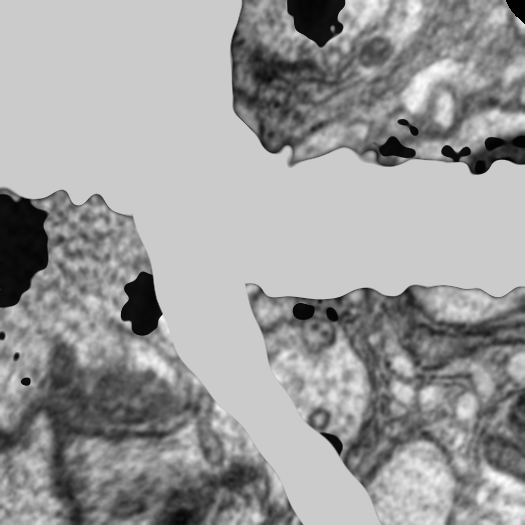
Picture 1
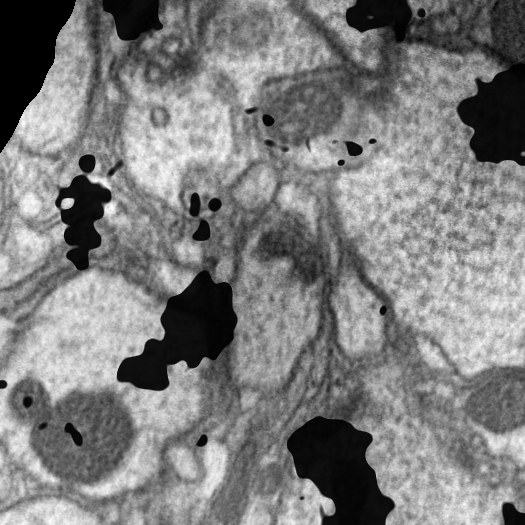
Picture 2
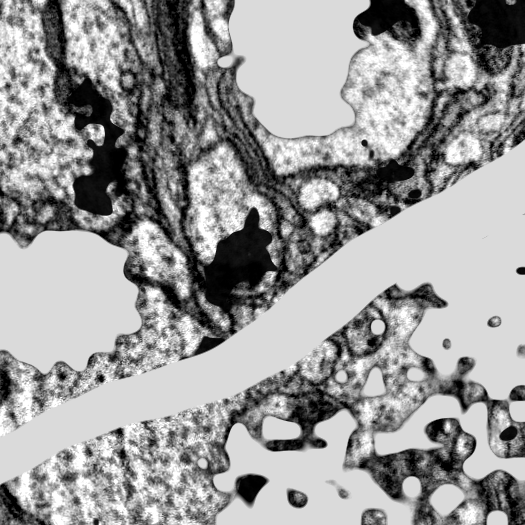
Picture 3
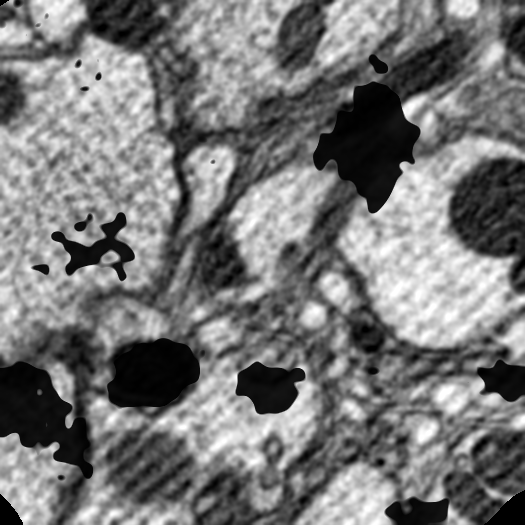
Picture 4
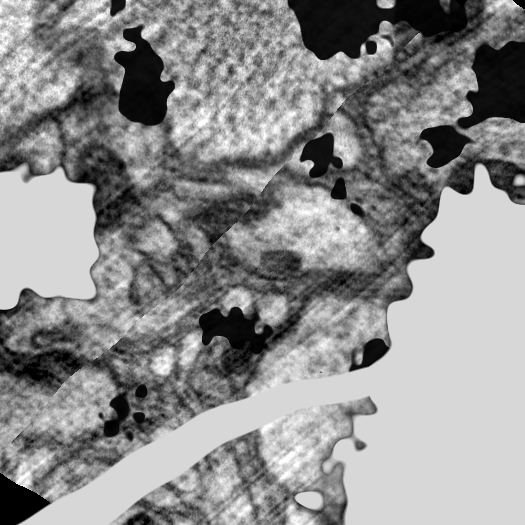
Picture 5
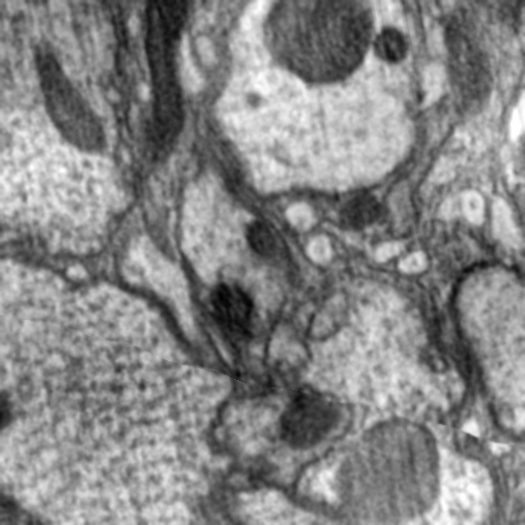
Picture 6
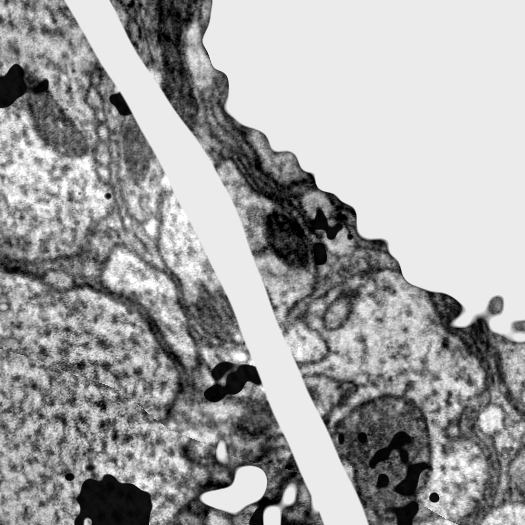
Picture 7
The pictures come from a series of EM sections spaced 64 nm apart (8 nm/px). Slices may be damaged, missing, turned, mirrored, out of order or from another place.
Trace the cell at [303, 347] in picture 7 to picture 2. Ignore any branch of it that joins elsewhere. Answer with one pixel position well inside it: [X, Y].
[254, 189]

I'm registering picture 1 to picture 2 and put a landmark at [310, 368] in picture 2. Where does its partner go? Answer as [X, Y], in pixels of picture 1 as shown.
[295, 128]

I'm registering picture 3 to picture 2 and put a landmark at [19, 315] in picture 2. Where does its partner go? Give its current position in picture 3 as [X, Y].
[448, 92]

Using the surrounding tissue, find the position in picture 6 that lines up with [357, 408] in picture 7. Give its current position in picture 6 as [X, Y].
[369, 428]

